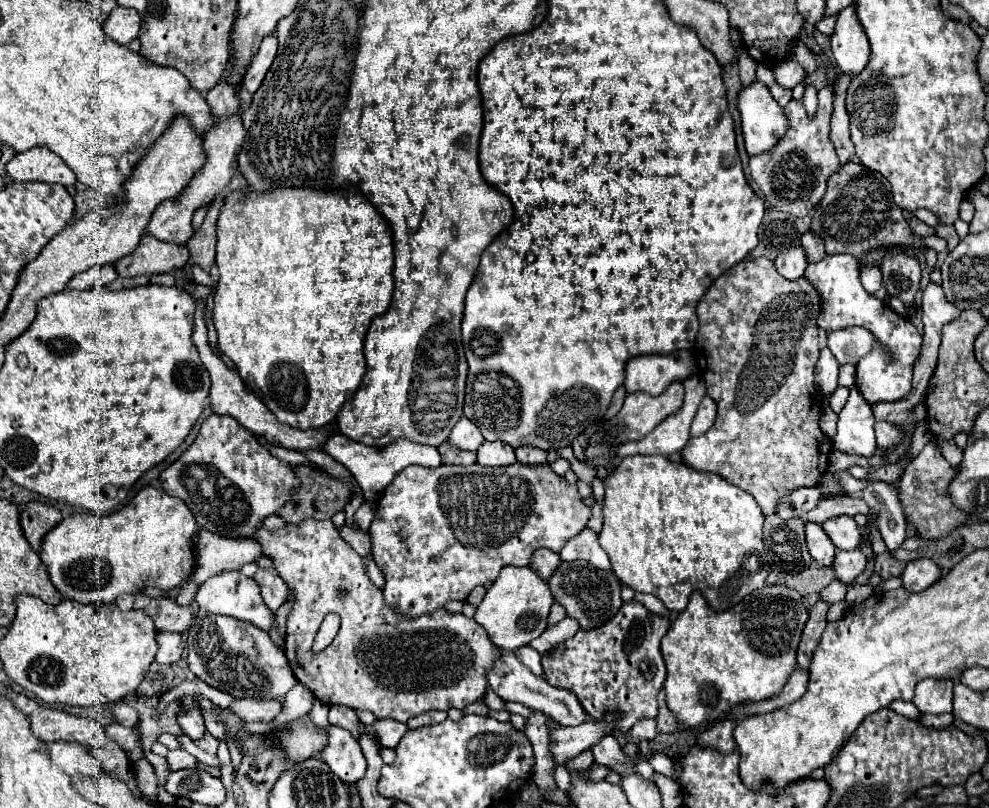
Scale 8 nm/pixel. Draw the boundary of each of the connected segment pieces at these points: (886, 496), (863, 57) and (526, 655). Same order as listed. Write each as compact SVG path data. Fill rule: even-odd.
M870 481L862 499L870 509L878 509L878 531L882 533L888 551L894 551L906 539L908 521L898 499L898 485L884 481Z
M854 5L838 13L836 29L834 29L834 35L830 37L830 43L832 43L832 55L838 67L842 69L842 73L856 77L866 67L870 45L854 13Z
M526 645L526 647L522 647L522 649L516 649L514 655L516 655L518 661L522 661L534 675L542 677L542 665L540 665L542 655L540 655L536 649L532 649L530 645Z

